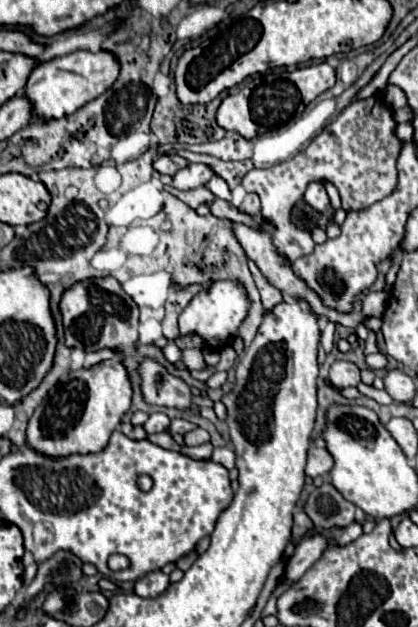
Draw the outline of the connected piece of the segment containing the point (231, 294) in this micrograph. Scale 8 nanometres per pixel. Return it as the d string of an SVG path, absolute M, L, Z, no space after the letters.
M214 281L210 287L202 289L180 313L178 327L180 335L198 335L204 339L204 347L210 351L222 351L232 337L238 335L238 327L246 319L250 309L250 299L246 289L238 281Z

